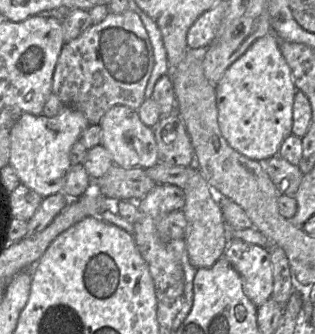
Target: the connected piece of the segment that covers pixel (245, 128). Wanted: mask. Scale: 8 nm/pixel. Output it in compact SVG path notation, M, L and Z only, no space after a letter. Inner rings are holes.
M267 34L257 39L224 72L215 85L218 125L228 144L243 156L264 161L279 154L283 141L292 134L293 102L296 88L291 70L279 49L279 38Z

